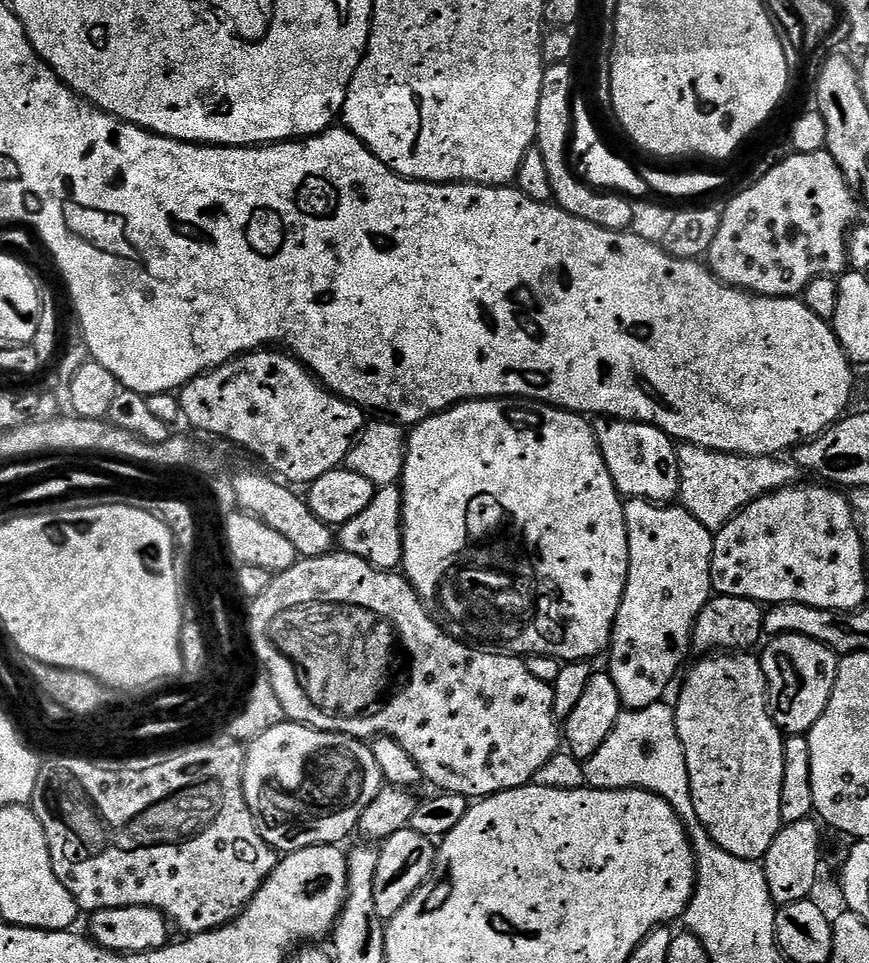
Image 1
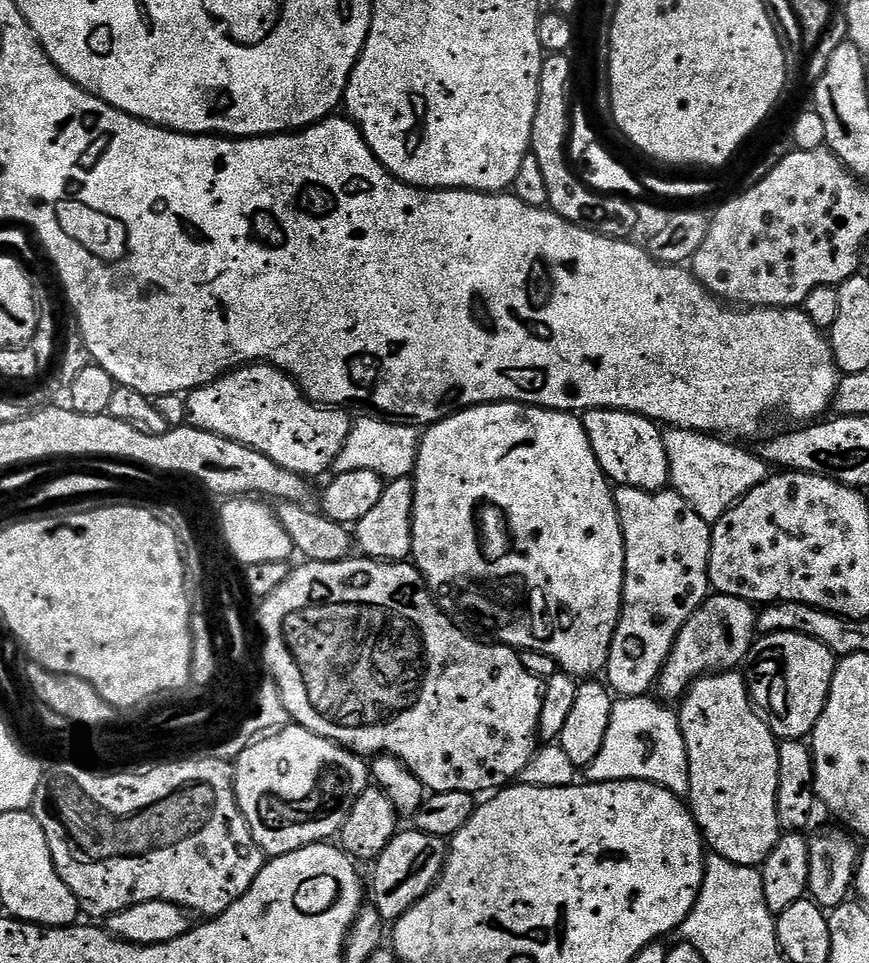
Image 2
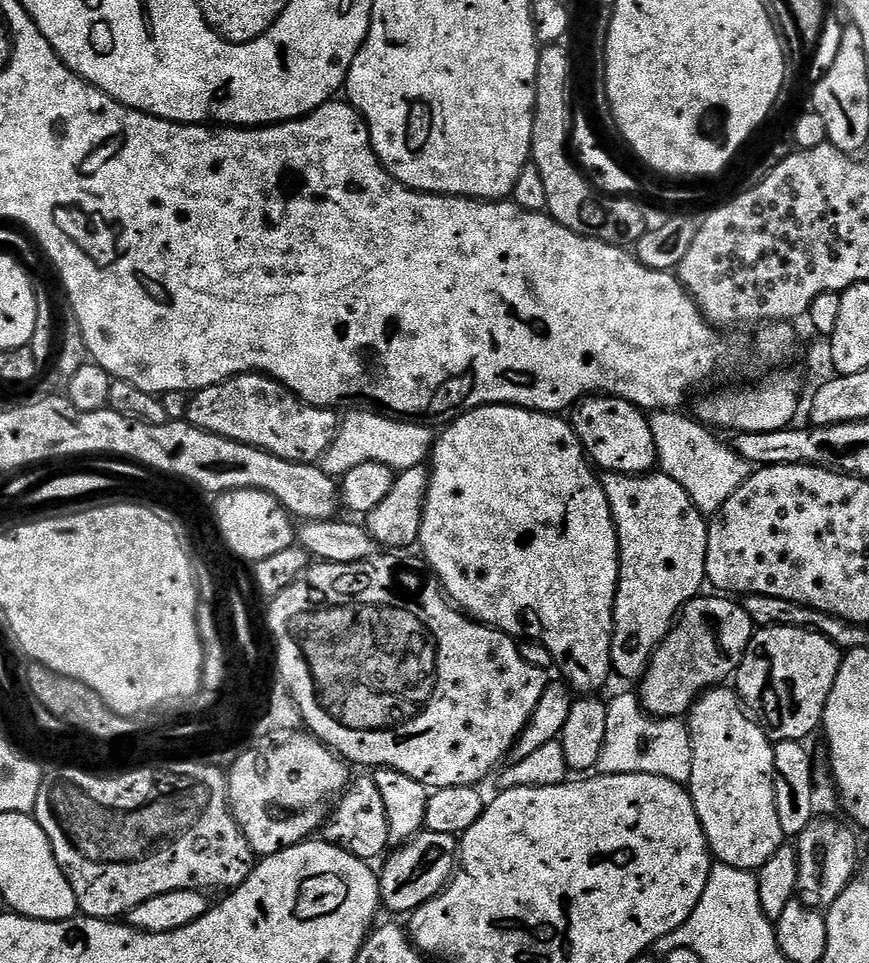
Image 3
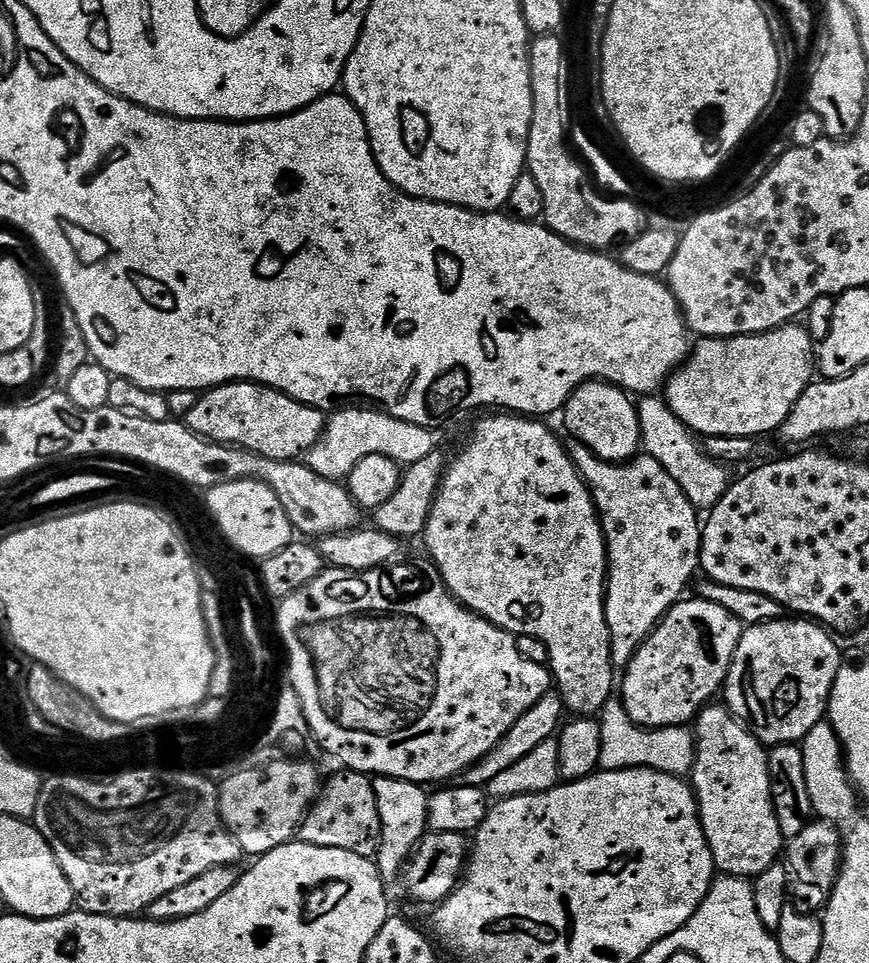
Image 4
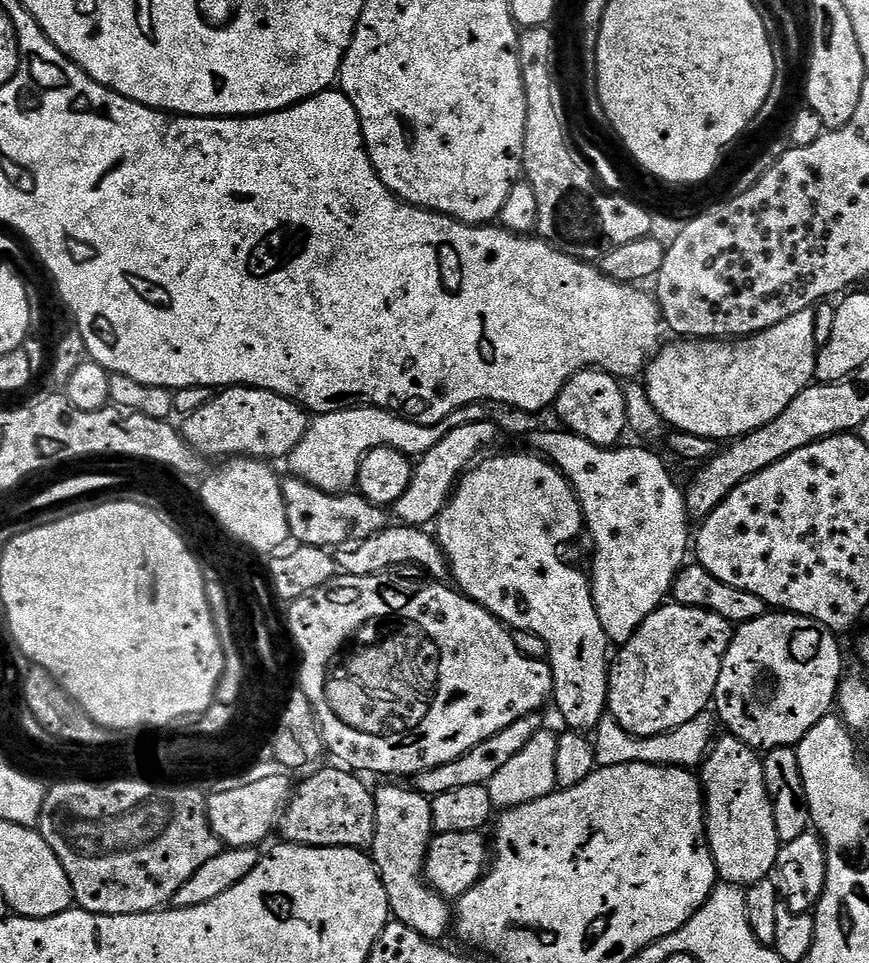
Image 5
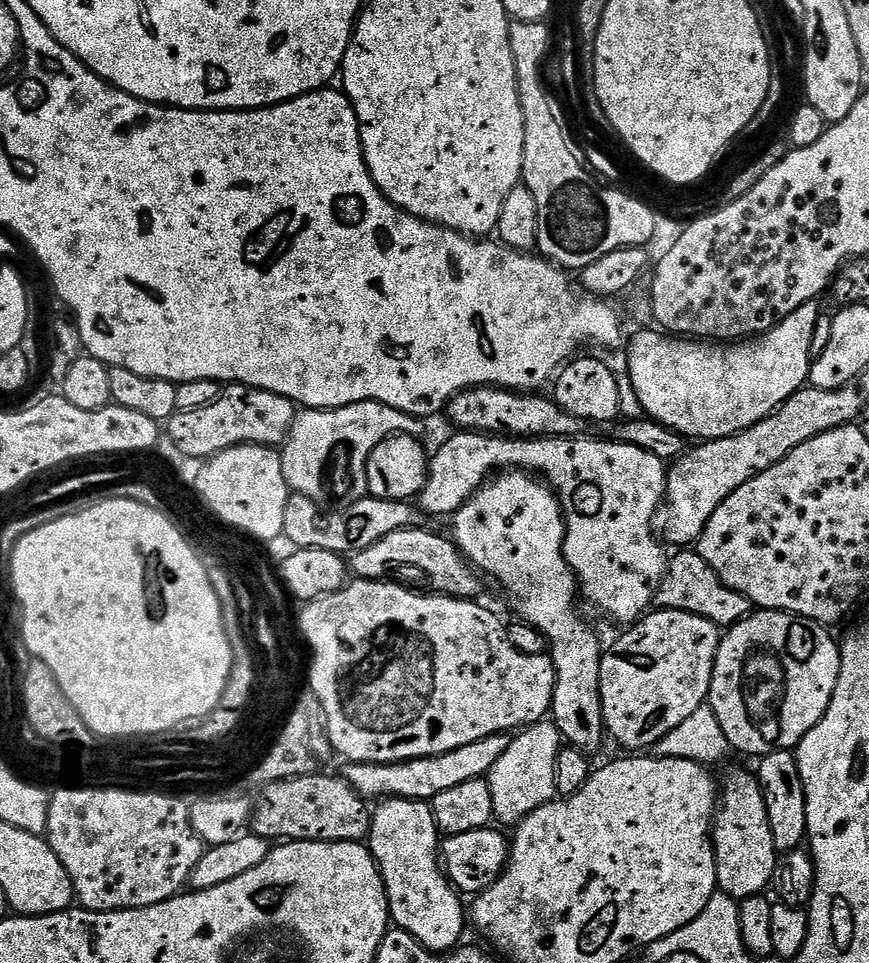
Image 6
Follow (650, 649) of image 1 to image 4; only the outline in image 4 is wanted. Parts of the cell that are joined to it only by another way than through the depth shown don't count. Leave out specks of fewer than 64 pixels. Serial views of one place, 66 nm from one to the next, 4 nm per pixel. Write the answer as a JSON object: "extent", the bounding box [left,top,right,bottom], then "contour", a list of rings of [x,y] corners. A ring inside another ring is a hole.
{"extent":[570,443,702,670],"contour":[[[578,443],[571,445],[570,455],[592,491],[604,525],[608,543],[604,609],[612,635],[612,662],[623,670],[664,615],[687,593],[692,575],[700,568],[702,520],[678,482],[652,456],[640,454],[627,462],[609,462],[599,460],[585,444]]]}

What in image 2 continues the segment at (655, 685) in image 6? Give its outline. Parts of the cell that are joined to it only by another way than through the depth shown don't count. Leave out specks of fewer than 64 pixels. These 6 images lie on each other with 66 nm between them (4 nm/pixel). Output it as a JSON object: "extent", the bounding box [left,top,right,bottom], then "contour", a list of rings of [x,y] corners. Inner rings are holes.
{"extent":[659,594,758,702],"contour":[[[719,594],[709,595],[676,635],[668,660],[660,671],[659,695],[668,702],[679,701],[701,676],[739,669],[739,664],[749,659],[752,646],[758,639],[757,615],[757,609],[747,600]]]}

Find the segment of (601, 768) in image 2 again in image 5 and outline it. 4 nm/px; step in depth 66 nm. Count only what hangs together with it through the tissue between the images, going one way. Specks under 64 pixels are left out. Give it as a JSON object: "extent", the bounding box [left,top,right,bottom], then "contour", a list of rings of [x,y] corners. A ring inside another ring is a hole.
{"extent":[594,714,714,769],"contour":[[[606,714],[594,729],[597,765],[609,768],[623,764],[662,764],[665,768],[695,769],[703,765],[714,740],[712,724],[706,717],[707,715],[701,714],[696,719],[657,736],[635,736],[627,732],[611,714]]]}

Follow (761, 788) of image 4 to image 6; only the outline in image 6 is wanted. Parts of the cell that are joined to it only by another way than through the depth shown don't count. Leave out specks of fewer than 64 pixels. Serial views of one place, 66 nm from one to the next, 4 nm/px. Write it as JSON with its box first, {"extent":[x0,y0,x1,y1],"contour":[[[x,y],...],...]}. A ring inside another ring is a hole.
{"extent":[712,768,778,901],"contour":[[[744,768],[728,772],[722,780],[722,795],[718,800],[718,811],[712,826],[712,848],[716,851],[716,882],[719,891],[732,896],[736,901],[745,900],[769,891],[778,861],[774,846],[774,830],[770,830],[770,818],[764,801],[764,791],[760,788],[759,779]]]}

